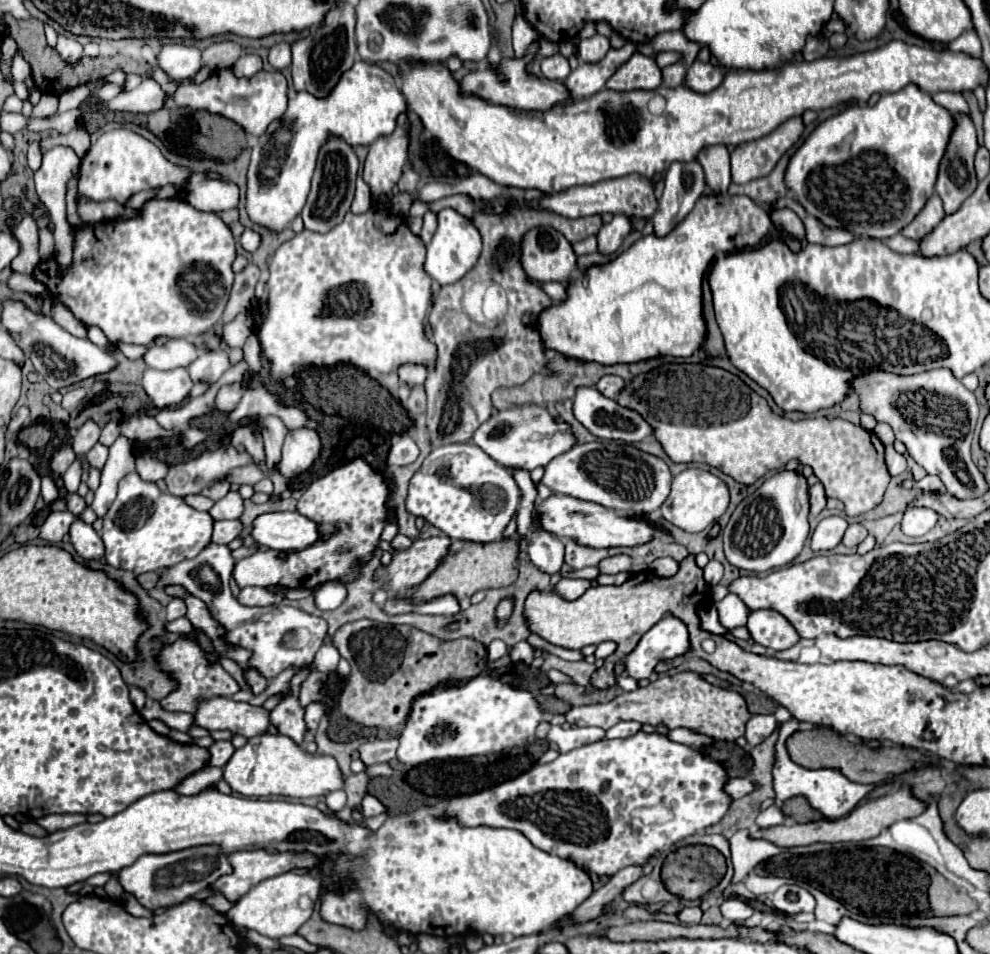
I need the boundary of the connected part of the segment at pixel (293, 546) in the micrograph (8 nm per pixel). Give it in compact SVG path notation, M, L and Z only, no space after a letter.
M271 512L261 514L253 522L253 538L257 544L273 550L305 550L317 540L331 534L321 534L317 524L299 512Z

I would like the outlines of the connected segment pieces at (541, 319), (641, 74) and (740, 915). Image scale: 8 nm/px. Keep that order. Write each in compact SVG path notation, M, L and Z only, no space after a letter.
M715 194L713 196L703 196L703 198L697 200L695 208L665 238L657 238L655 234L643 236L629 250L621 252L615 260L611 260L607 264L597 264L597 266L587 268L581 278L575 278L571 284L567 284L567 298L563 302L559 302L559 304L553 304L553 306L545 308L541 314L537 314L537 318L531 320L531 326L539 330L545 350L555 350L561 356L565 356L567 360L597 362L601 366L615 366L615 364L635 364L635 362L641 362L641 360L653 360L653 358L665 358L665 356L689 358L703 346L703 342L707 338L707 324L705 324L705 318L703 318L703 278L705 278L715 254L717 252L739 252L739 250L745 250L745 246L757 248L769 236L771 226L773 226L771 216L747 196L725 196L725 200L723 200L723 196L715 196Z
M633 52L633 56L621 64L607 80L611 90L655 90L661 86L661 70L653 58Z
M729 898L729 900L725 900L723 904L721 904L721 912L723 912L723 916L725 916L725 920L729 920L729 922L735 922L735 920L747 920L747 918L751 918L751 914L755 912L753 910L753 906L749 906L745 900L741 900L741 898Z

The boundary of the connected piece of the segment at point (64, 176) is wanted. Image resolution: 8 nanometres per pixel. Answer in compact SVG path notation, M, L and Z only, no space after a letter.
M55 146L51 150L47 150L43 154L43 162L41 162L41 168L34 173L34 182L37 186L37 194L41 198L41 202L49 208L51 212L51 218L53 222L57 224L55 230L63 230L67 228L67 218L65 218L65 194L67 194L67 182L79 174L79 166L81 166L81 160L77 158L77 154L67 148L67 146Z

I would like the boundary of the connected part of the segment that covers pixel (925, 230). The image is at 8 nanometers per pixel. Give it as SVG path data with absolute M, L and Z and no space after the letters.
M933 194L929 198L929 202L925 204L925 208L921 210L921 214L917 214L917 218L909 226L905 226L905 230L901 234L911 240L921 240L943 220L943 216L945 216L945 212L943 212L941 198L937 198L937 194Z

